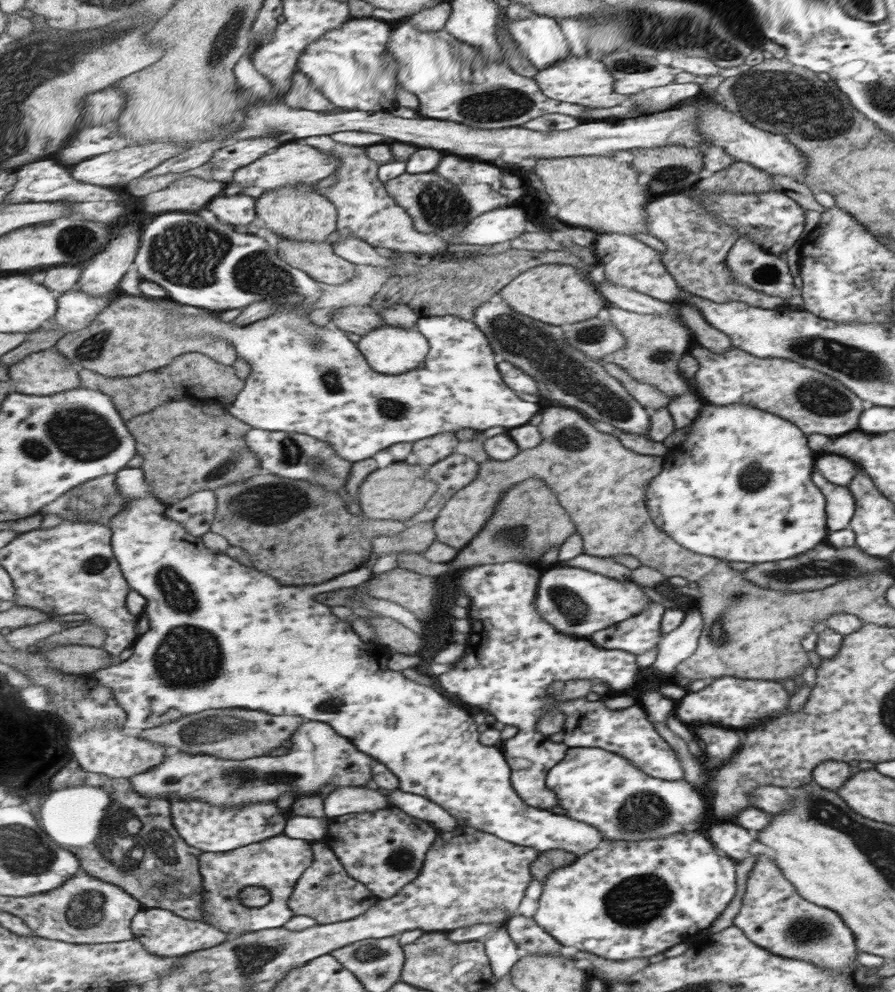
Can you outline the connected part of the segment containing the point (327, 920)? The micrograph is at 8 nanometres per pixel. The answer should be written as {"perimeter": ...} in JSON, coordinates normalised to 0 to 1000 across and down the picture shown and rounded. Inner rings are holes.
{"perimeter":[[[365,846],[350,849],[352,868],[341,877],[330,893],[323,909],[330,923],[349,923],[356,932],[372,931],[399,925],[415,913],[419,913],[421,905],[401,887],[393,885],[379,867],[374,858],[368,853]]]}

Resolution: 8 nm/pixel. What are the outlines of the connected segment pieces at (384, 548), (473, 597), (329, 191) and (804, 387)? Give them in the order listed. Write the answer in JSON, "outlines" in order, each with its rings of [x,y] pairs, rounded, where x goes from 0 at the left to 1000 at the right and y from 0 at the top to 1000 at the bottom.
{"outlines":[[[[482,525],[461,527],[444,539],[419,542],[415,548],[415,557],[422,561],[453,555],[472,558],[485,544],[486,536]]],[[[566,566],[560,569],[542,569],[531,571],[531,573],[522,572],[522,575],[517,574],[509,589],[513,589],[515,597],[525,605],[522,612],[522,624],[525,627],[525,635],[521,644],[522,655],[520,655],[517,663],[511,665],[502,677],[488,681],[488,688],[499,700],[504,700],[504,704],[511,704],[522,712],[528,712],[528,714],[551,720],[553,726],[564,732],[578,734],[578,738],[571,743],[571,746],[562,748],[562,760],[566,760],[566,768],[571,768],[571,772],[569,772],[571,774],[570,792],[589,813],[612,817],[622,810],[622,804],[608,792],[609,778],[622,770],[627,764],[630,764],[634,754],[628,748],[617,748],[602,740],[599,735],[601,734],[600,724],[604,722],[604,712],[609,712],[609,704],[611,704],[611,715],[613,712],[618,712],[620,716],[629,718],[638,713],[636,707],[616,708],[616,698],[609,694],[619,685],[631,688],[631,685],[645,685],[645,683],[667,685],[667,688],[676,690],[679,696],[687,696],[687,698],[703,694],[712,679],[709,661],[721,659],[723,655],[732,653],[740,642],[739,625],[744,613],[741,609],[725,607],[708,622],[678,631],[677,634],[669,635],[667,638],[660,638],[660,647],[665,647],[665,649],[660,649],[656,645],[642,645],[638,641],[631,641],[628,636],[620,635],[606,623],[606,619],[598,609],[601,586],[604,581],[600,579],[600,575],[591,573],[592,569],[589,571],[584,571],[584,569],[579,566]]],[[[364,135],[345,137],[336,140],[336,143],[381,161],[381,167],[372,175],[377,182],[371,189],[358,192],[358,195],[364,197],[378,209],[378,234],[382,238],[402,240],[406,244],[413,245],[416,249],[439,254],[479,257],[498,252],[499,246],[488,236],[473,236],[463,231],[458,217],[436,199],[430,184],[421,181],[423,165],[412,161],[403,147],[374,143]]],[[[772,349],[772,359],[779,361],[781,373],[777,375],[777,389],[779,389],[780,400],[787,405],[800,409],[813,409],[828,407],[835,410],[842,410],[847,413],[856,414],[858,417],[868,418],[882,425],[893,429],[897,438],[920,438],[920,440],[942,440],[951,433],[958,431],[958,423],[962,415],[966,412],[966,405],[959,399],[953,399],[949,392],[935,385],[933,381],[917,377],[912,373],[906,373],[893,365],[884,365],[883,362],[875,361],[846,361],[839,359],[830,353],[817,349],[808,357],[799,357],[798,354],[790,353],[789,350]]]]}

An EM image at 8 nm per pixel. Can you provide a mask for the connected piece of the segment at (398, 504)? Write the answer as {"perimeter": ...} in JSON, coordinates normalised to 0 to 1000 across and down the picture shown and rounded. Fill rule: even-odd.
{"perimeter":[[[453,466],[435,468],[432,472],[417,474],[403,488],[401,488],[400,508],[403,516],[412,523],[434,525],[451,525],[464,520],[477,505],[485,500],[489,488],[482,484],[473,484],[475,474],[461,474]]]}

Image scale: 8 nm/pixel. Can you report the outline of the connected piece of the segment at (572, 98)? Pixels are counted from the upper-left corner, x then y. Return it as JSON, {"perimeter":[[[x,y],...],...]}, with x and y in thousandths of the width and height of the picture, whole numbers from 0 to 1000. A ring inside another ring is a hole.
{"perimeter":[[[636,54],[632,61],[625,61],[608,69],[596,78],[596,81],[611,99],[620,99],[627,103],[638,103],[638,105],[658,107],[658,109],[683,109],[698,101],[696,97],[683,91],[685,81],[680,73],[674,69],[672,60],[660,58],[658,55],[644,57]]]}

